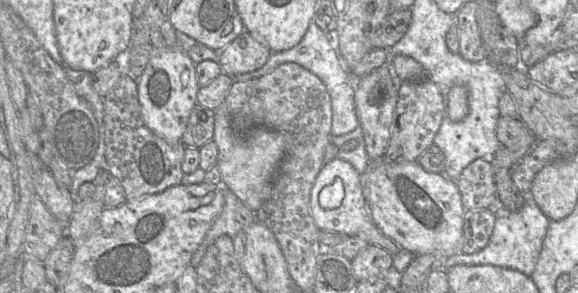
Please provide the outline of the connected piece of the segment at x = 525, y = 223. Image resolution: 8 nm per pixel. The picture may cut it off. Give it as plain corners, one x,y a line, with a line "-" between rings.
531,192
524,194
524,199
524,206
517,212
511,212
500,205
496,206
496,221
488,244
472,254
457,253
447,257
443,270
447,271
456,265
487,264
514,269
531,276
551,221
536,204

